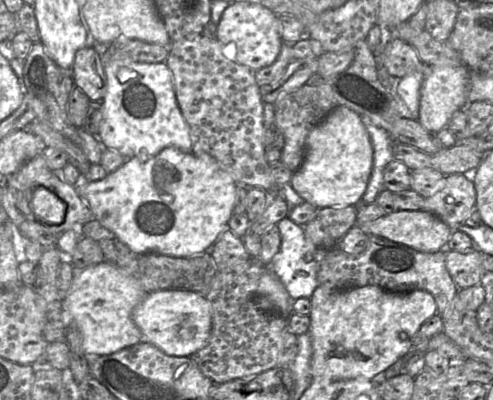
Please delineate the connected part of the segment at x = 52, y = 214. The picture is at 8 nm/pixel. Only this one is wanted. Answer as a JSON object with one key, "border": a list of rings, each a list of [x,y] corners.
{"border":[[[44,186],[32,190],[30,206],[36,221],[44,225],[61,224],[66,215],[66,203]]]}

